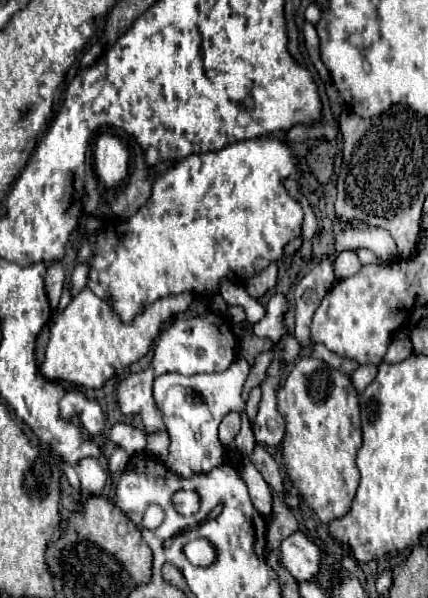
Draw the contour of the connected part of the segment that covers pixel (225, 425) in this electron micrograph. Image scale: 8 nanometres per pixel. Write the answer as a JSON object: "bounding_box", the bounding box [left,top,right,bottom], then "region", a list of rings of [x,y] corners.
{"bounding_box":[220,414,240,446],"region":[[[226,414],[224,420],[220,422],[220,442],[228,446],[240,430],[240,414]]]}

